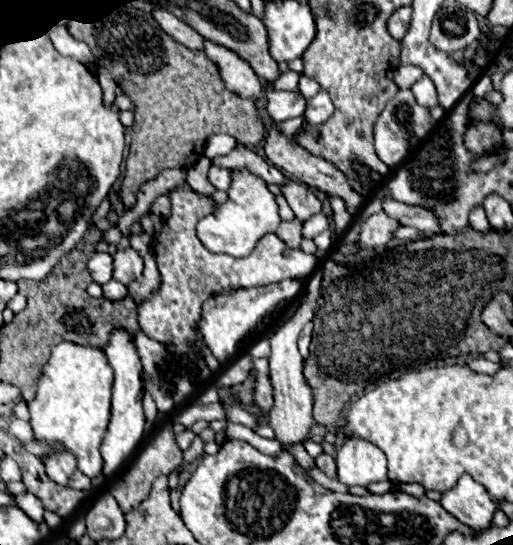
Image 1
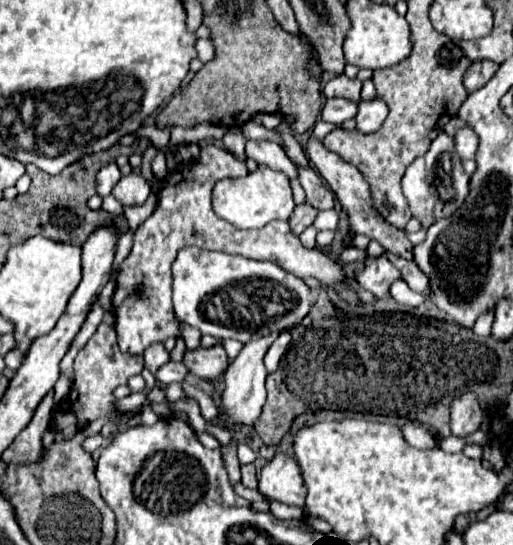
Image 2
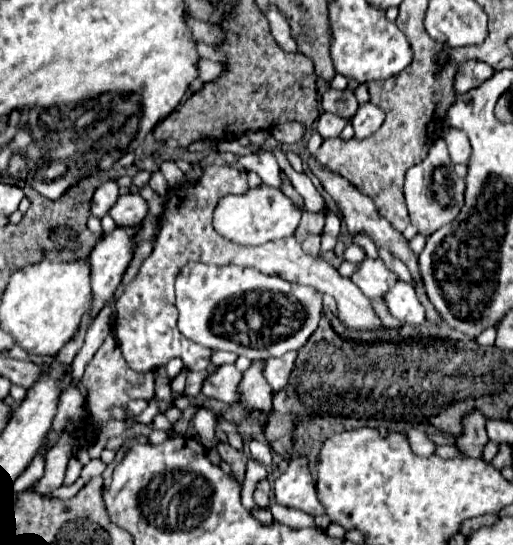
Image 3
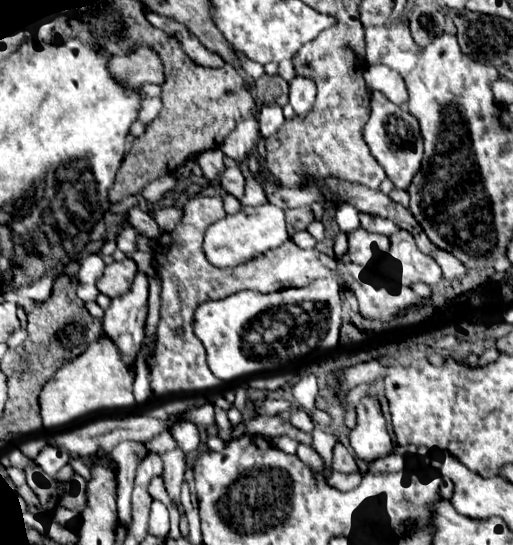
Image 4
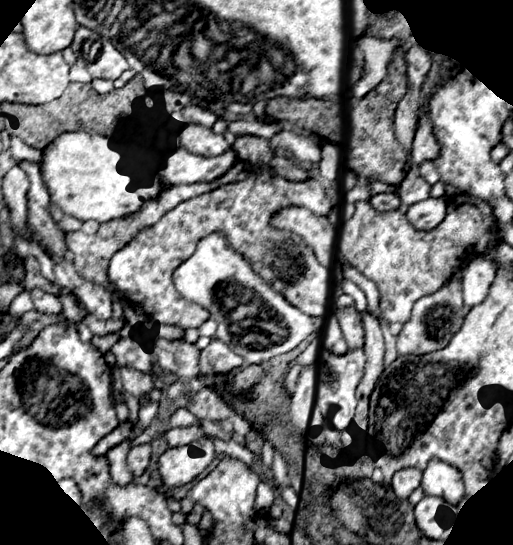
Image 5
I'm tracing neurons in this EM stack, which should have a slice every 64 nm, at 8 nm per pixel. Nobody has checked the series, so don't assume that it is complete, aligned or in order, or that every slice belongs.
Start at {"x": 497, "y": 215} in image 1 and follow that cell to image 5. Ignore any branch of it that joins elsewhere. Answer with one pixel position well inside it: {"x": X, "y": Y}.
{"x": 404, "y": 483}

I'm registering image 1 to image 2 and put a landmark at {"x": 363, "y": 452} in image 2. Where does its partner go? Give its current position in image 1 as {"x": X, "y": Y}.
{"x": 424, "y": 400}

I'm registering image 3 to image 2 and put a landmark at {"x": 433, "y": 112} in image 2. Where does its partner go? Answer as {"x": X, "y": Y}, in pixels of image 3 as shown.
{"x": 429, "y": 119}

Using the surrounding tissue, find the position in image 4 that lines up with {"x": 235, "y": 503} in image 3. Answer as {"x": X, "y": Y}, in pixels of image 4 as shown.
{"x": 321, "y": 478}

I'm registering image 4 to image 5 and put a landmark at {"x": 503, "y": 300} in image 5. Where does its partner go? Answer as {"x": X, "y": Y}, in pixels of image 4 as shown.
{"x": 412, "y": 70}

